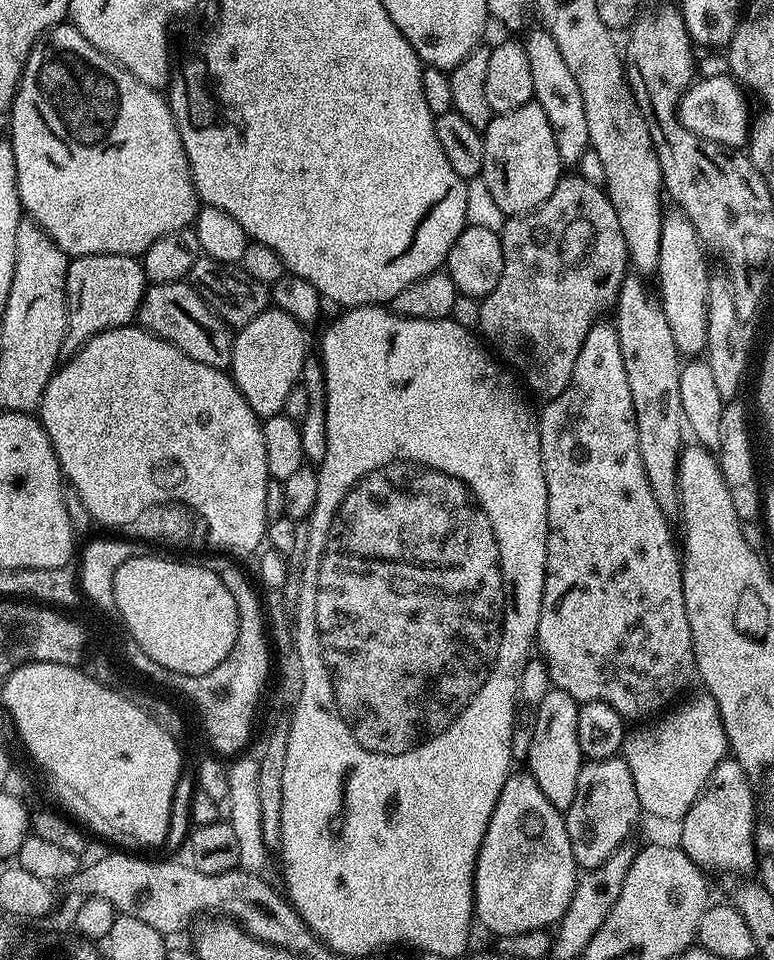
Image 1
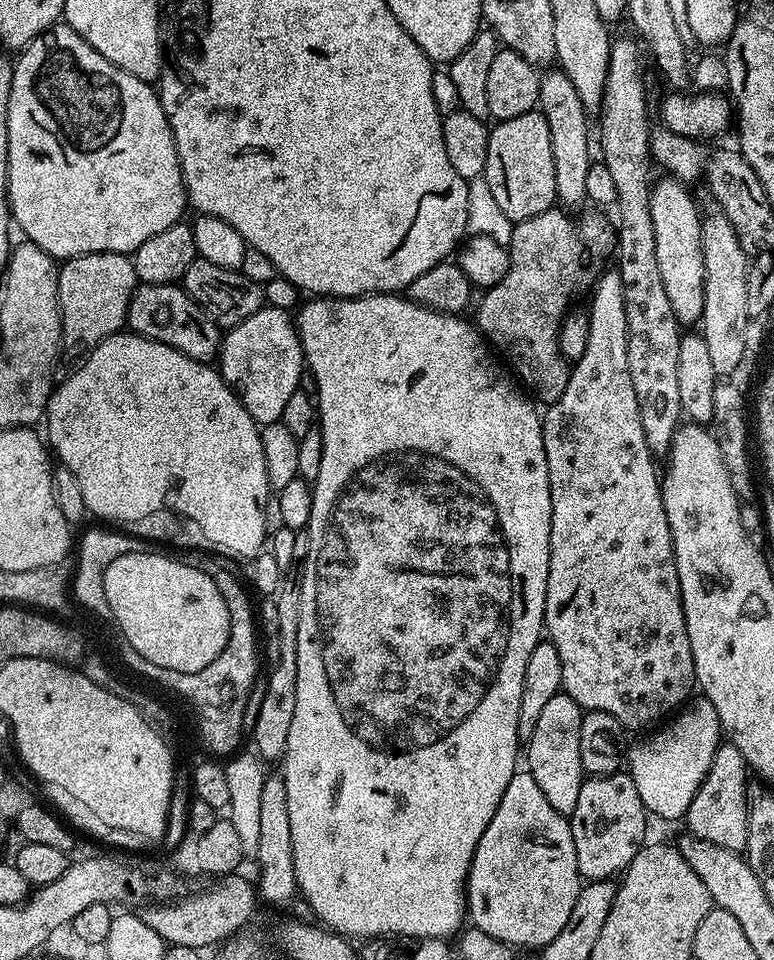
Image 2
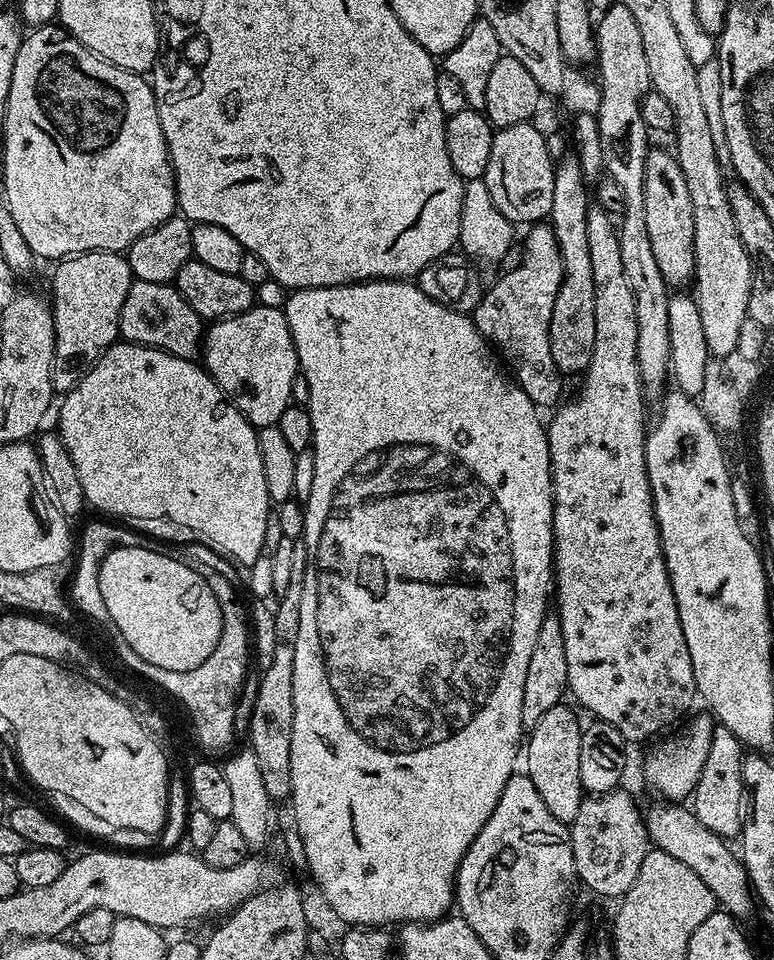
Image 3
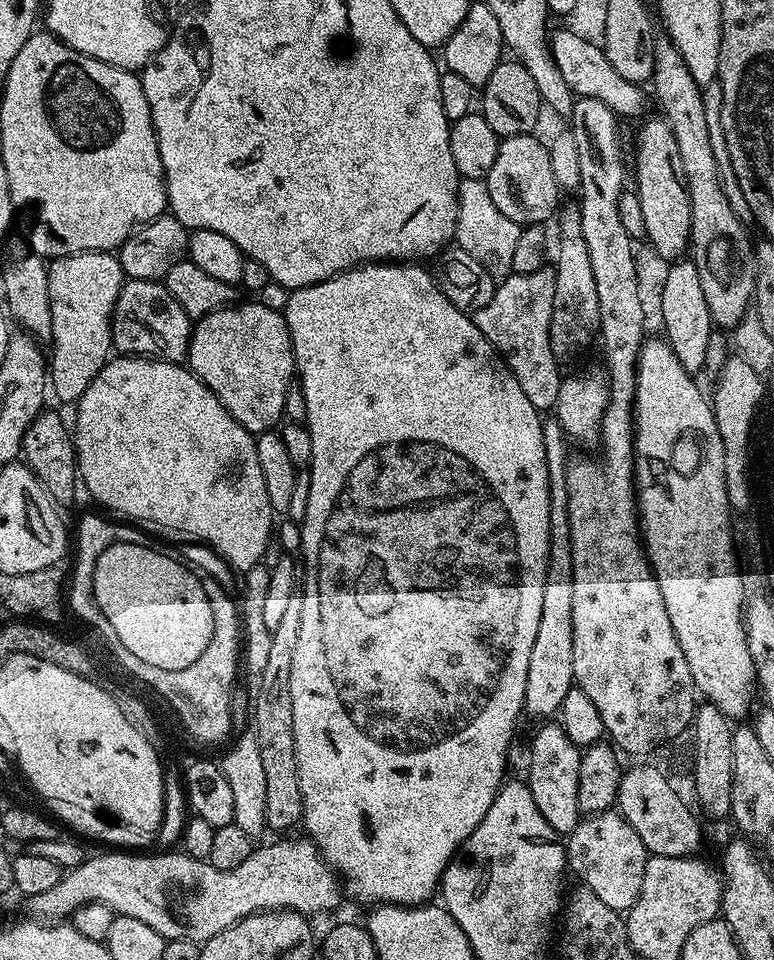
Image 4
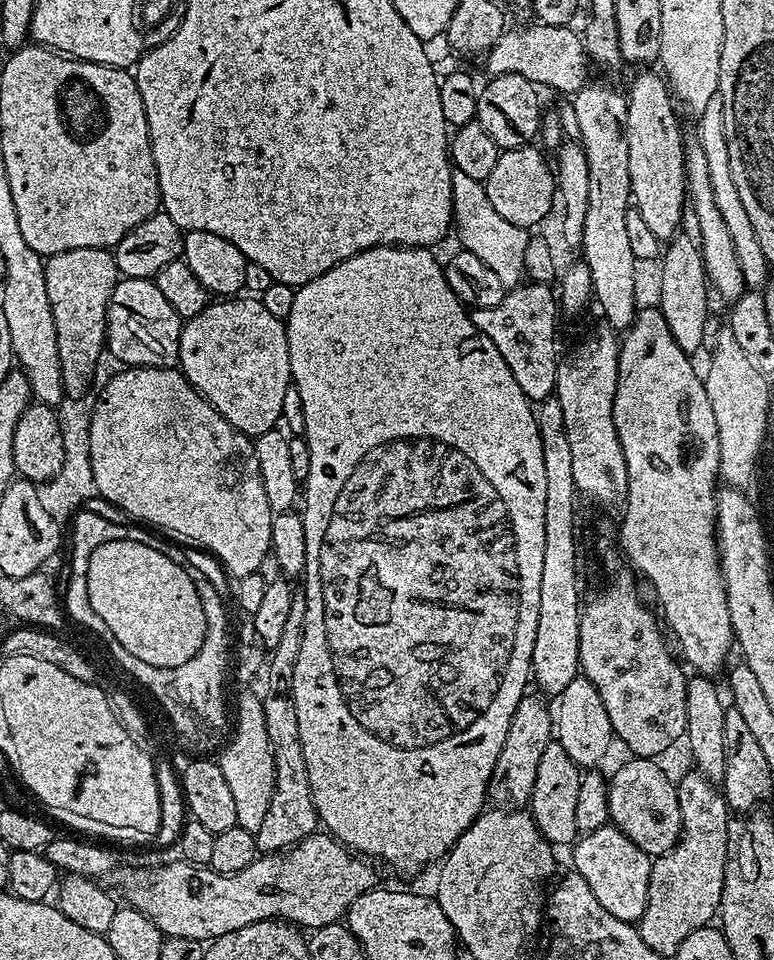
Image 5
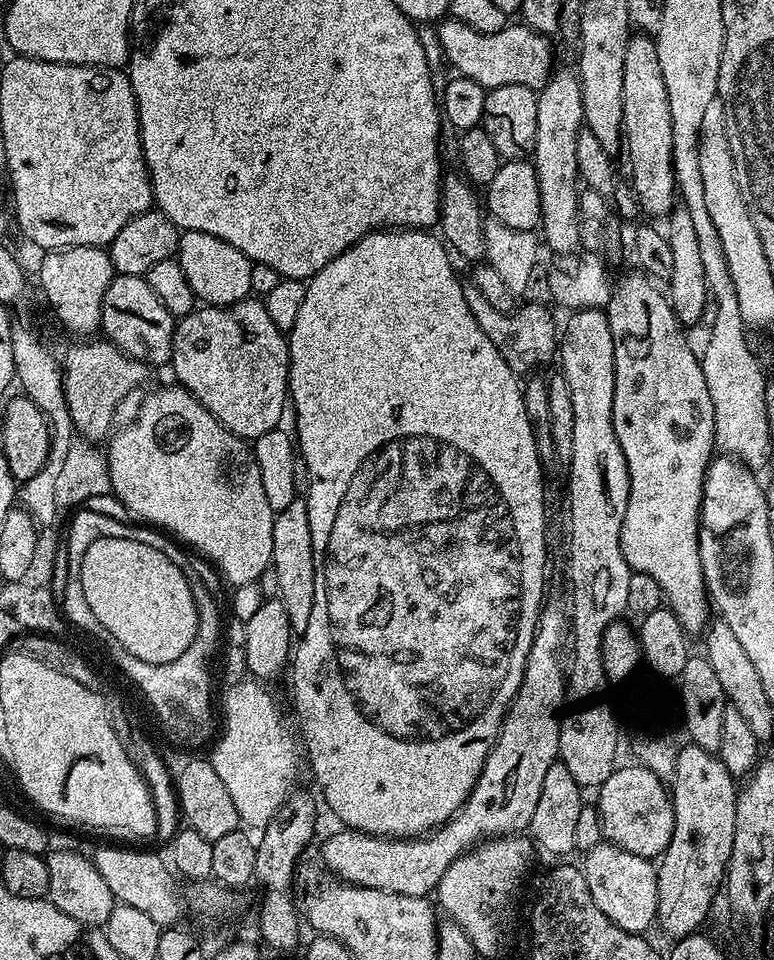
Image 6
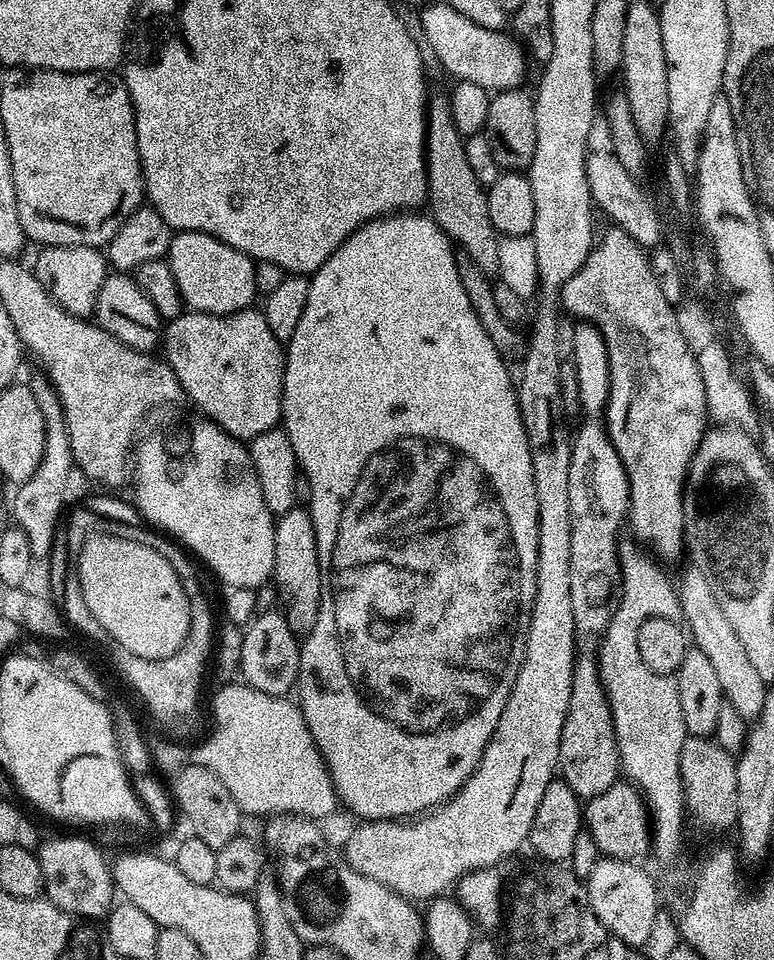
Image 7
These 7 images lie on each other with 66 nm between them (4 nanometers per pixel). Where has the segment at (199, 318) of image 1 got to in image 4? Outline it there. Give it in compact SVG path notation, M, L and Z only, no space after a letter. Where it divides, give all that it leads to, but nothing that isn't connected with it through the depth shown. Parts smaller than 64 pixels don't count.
M128 280L122 286L122 290L118 294L118 302L114 306L114 314L112 315L112 347L117 353L125 356L150 356L158 360L175 360L177 362L187 361L188 347L190 346L190 338L194 327L193 317L186 314L186 310L182 310L182 306L178 306L178 302L174 302L172 295L168 293L168 289L158 280Z

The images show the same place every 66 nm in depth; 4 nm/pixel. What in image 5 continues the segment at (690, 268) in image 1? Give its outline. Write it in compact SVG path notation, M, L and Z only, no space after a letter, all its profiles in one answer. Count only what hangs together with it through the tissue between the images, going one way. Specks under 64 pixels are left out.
M640 70L632 80L632 85L626 88L628 97L628 113L626 114L626 142L630 150L630 186L632 187L631 203L641 215L646 225L661 242L667 242L677 235L680 223L684 220L684 208L686 212L686 197L689 195L688 179L684 169L684 154L686 151L686 139L680 129L680 120L676 117L677 105L674 103L670 84L659 71Z

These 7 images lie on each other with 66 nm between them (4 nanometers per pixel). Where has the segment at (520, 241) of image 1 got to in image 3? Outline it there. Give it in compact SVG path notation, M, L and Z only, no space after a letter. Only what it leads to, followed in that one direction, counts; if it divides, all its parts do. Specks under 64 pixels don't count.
M537 222L525 232L528 233L524 236L520 265L510 269L493 288L491 285L485 291L475 310L474 323L489 345L502 357L530 402L534 402L537 409L545 410L561 403L560 391L565 384L550 355L550 314L554 314L554 298L562 286L564 267L552 227Z

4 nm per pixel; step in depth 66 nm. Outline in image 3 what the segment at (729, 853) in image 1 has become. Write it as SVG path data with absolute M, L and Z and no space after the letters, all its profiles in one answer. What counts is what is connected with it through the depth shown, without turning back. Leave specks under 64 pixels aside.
M713 727L710 754L706 754L706 766L690 797L690 807L707 830L723 838L736 838L740 835L742 817L746 811L746 793L742 782L742 762L746 749L730 730Z

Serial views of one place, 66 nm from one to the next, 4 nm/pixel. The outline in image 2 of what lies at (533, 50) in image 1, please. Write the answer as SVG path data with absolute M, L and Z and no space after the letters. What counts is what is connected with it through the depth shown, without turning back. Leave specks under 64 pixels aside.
M559 70L547 72L545 71L540 77L538 110L546 118L546 126L550 126L550 150L554 154L556 199L565 209L573 210L572 208L588 200L586 174L594 163L594 152L592 156L591 150L588 149L590 114L582 106L582 98L578 98L574 82L570 82L570 78L566 78L564 72Z

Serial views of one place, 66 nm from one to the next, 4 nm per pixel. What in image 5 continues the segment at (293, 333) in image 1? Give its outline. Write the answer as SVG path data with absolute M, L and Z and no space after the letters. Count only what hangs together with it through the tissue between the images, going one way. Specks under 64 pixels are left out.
M240 294L235 298L220 298L210 302L202 314L194 314L194 318L183 321L178 368L196 387L197 392L210 402L210 406L214 406L214 410L218 410L218 414L230 422L230 426L249 438L271 432L281 423L286 388L293 385L285 321L270 314L262 300L252 294Z

